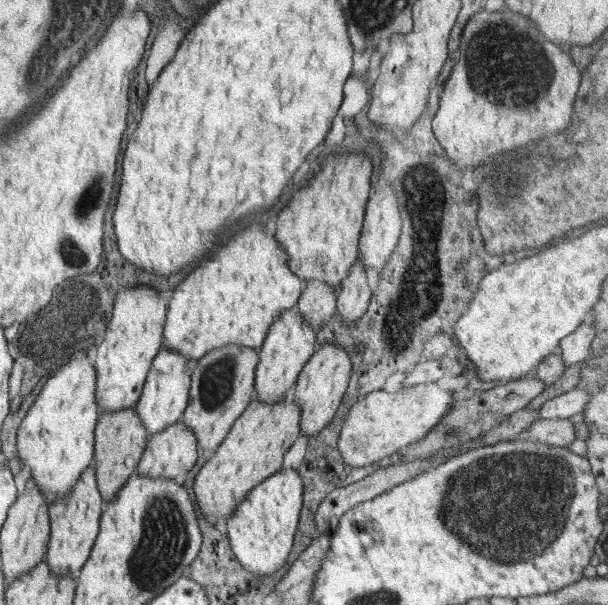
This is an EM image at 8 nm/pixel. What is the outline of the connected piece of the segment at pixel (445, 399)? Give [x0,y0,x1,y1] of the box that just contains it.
[338,383,455,468]

